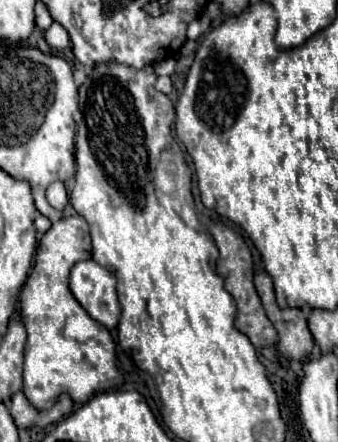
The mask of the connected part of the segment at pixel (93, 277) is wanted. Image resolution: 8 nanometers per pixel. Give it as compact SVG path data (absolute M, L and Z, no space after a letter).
M94 259L78 261L70 271L70 291L76 301L108 329L116 327L120 319L120 305L116 297L116 277Z

